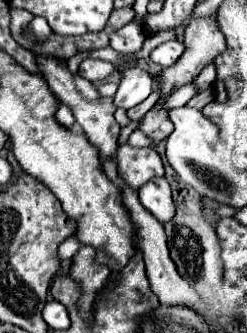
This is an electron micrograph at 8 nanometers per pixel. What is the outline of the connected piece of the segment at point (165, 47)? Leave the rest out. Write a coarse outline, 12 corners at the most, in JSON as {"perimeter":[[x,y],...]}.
{"perimeter":[[183,42],[157,46],[151,60],[163,68],[173,66],[185,52]]}

